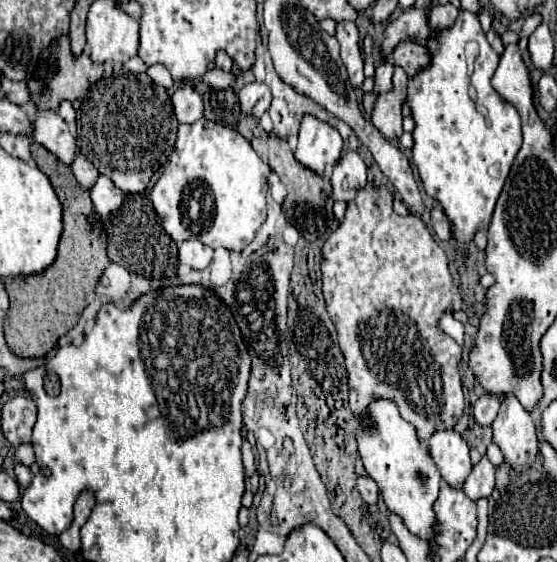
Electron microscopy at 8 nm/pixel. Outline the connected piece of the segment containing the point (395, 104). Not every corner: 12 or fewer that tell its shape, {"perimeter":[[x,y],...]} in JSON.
{"perimeter":[[395,69],[393,91],[379,95],[371,123],[385,139],[403,133],[407,73]]}

